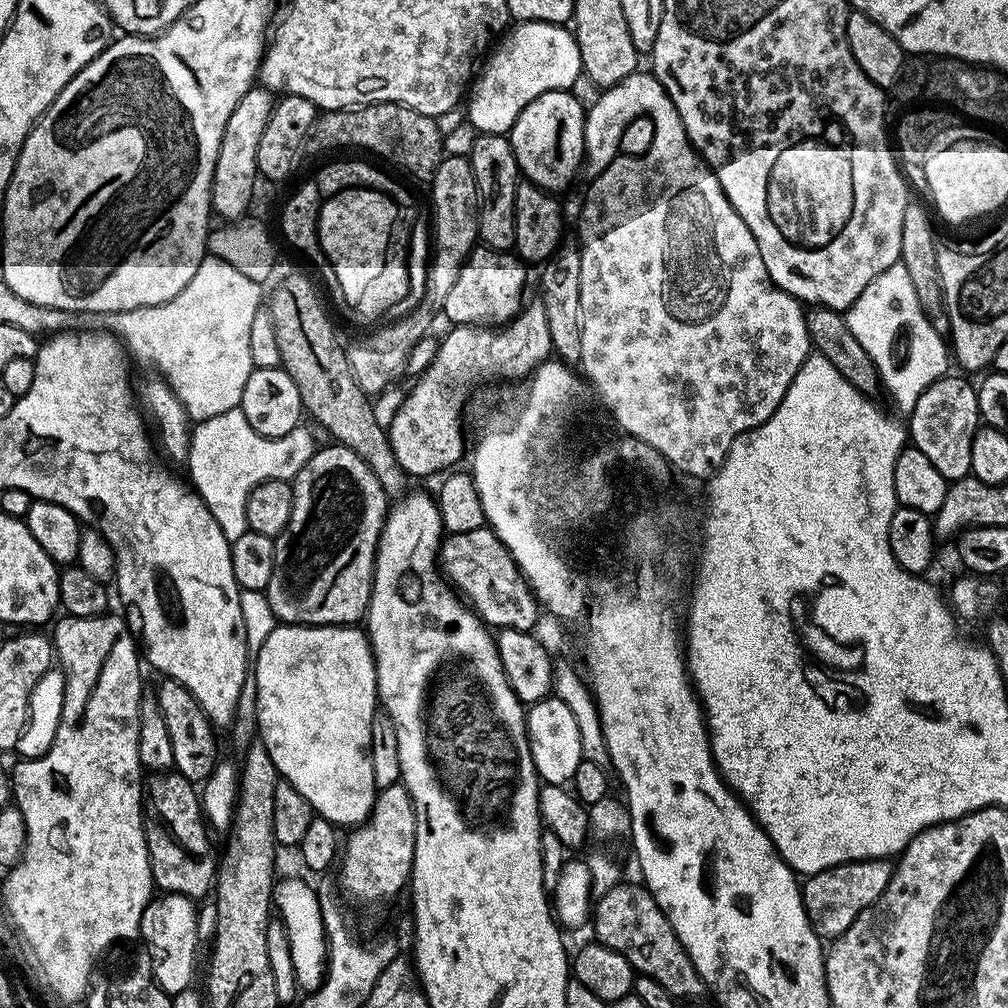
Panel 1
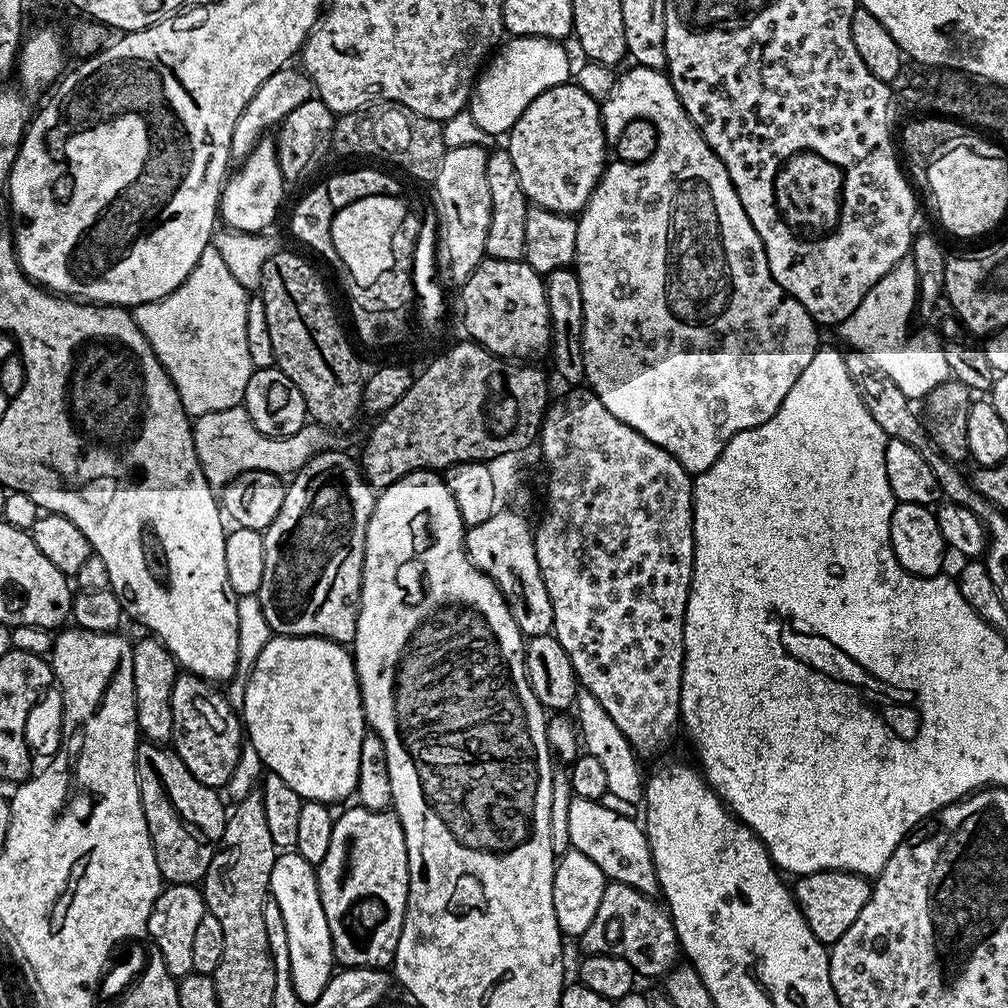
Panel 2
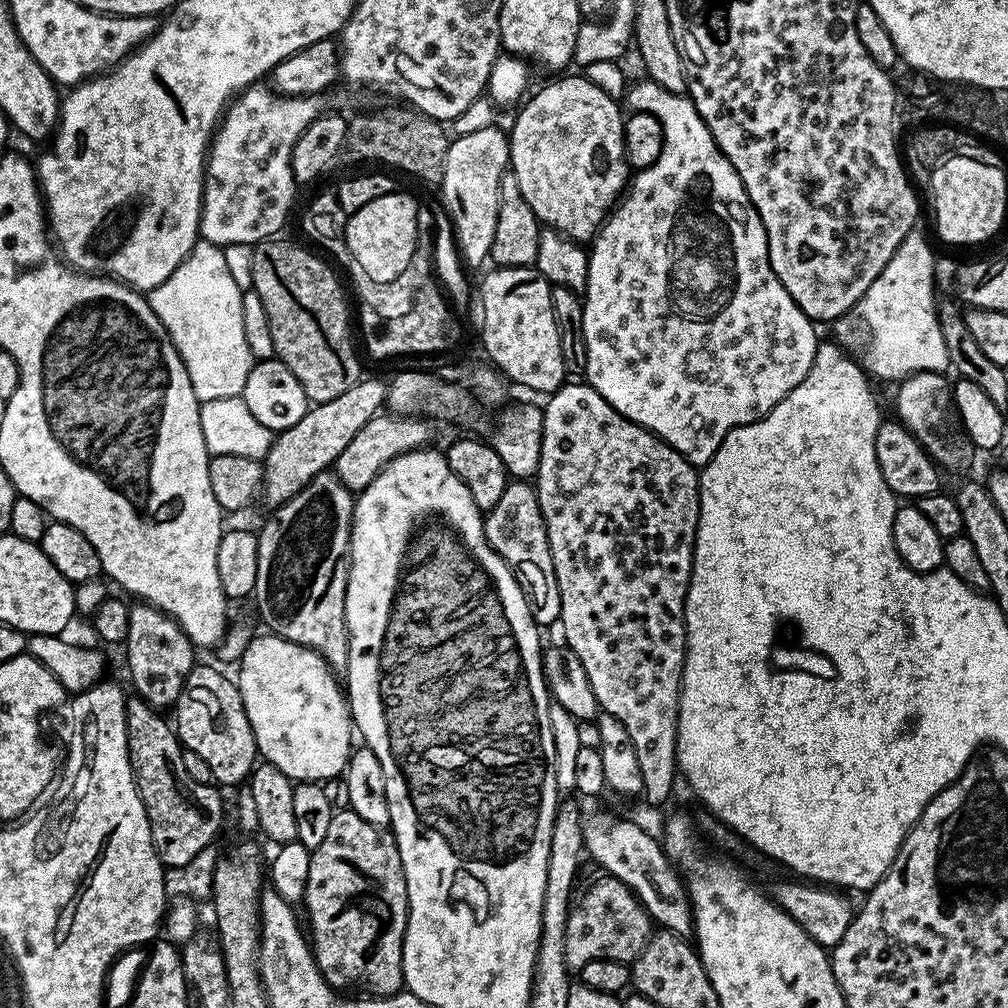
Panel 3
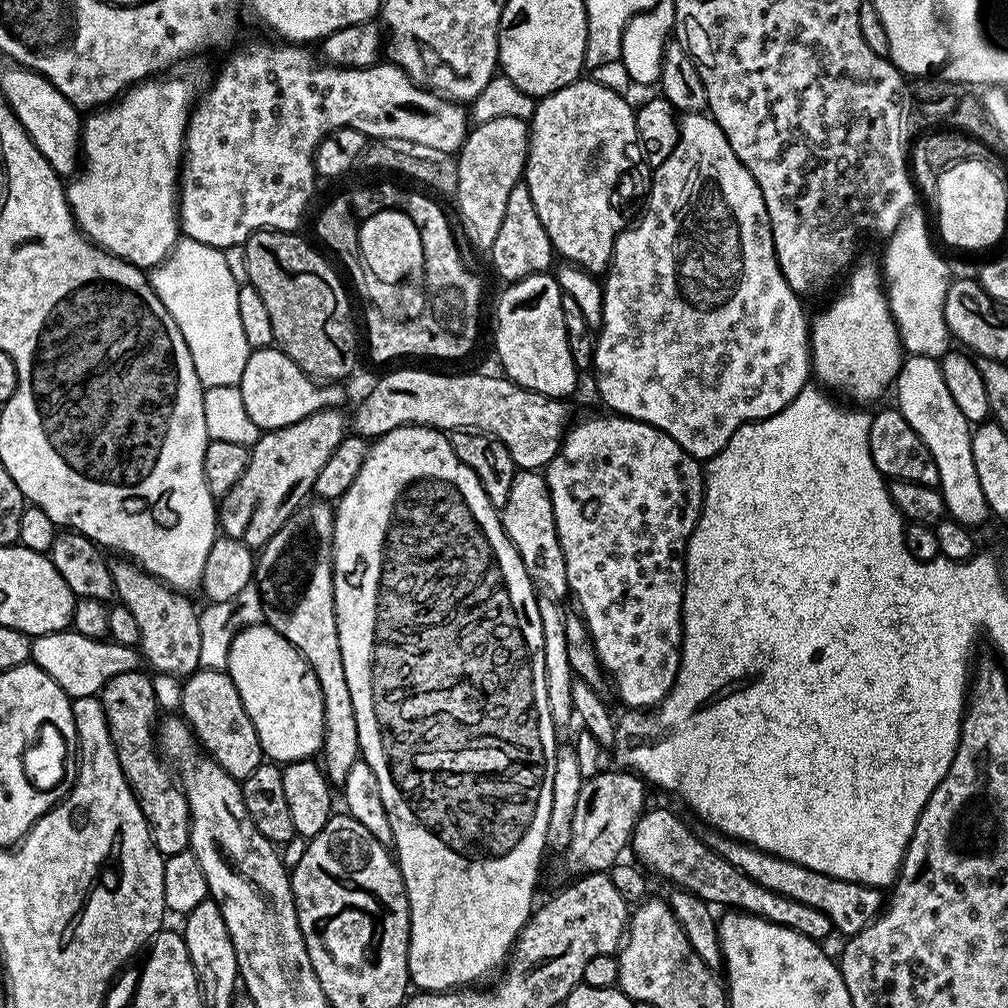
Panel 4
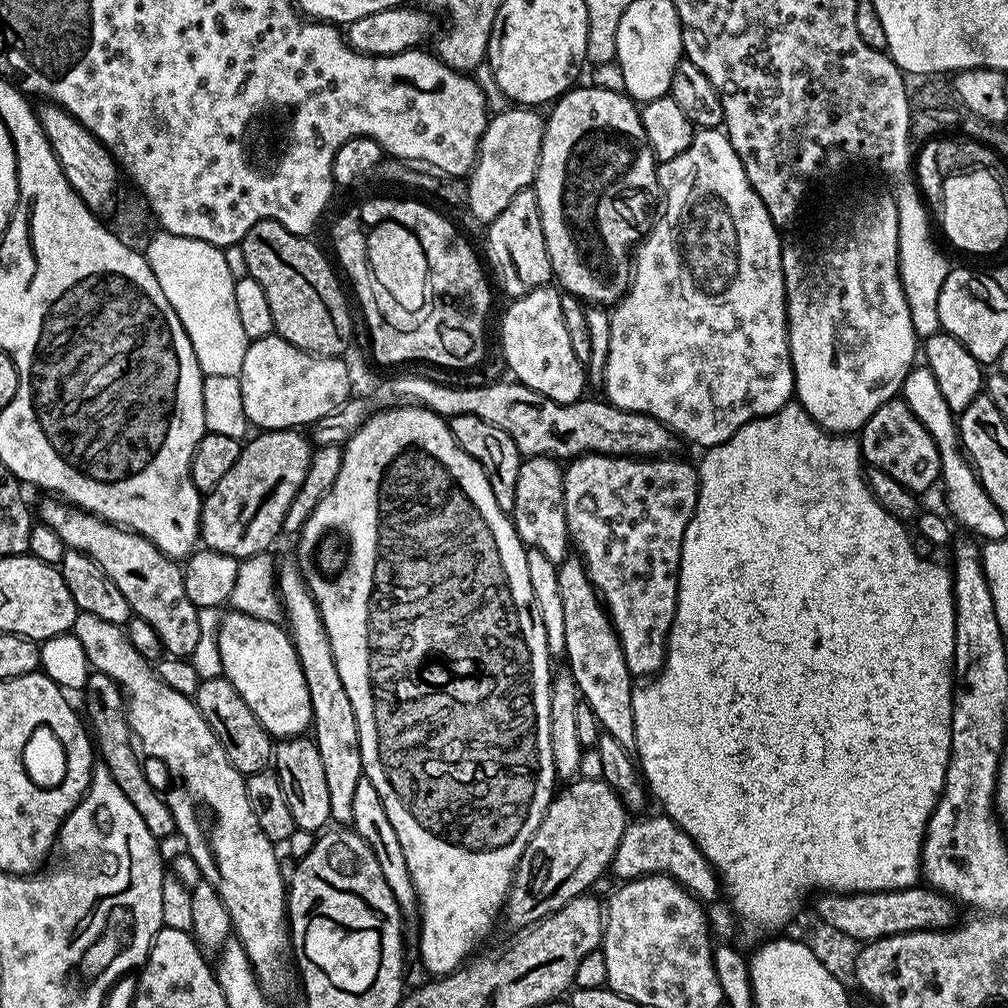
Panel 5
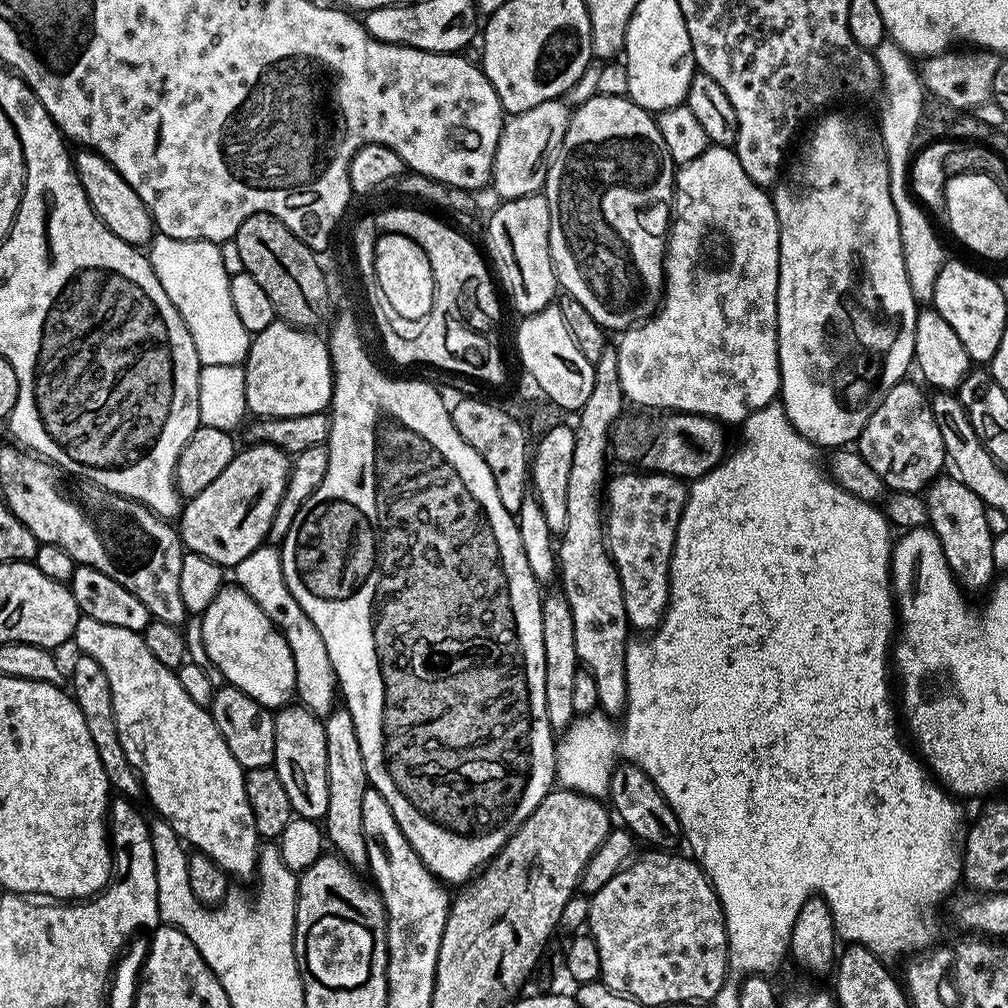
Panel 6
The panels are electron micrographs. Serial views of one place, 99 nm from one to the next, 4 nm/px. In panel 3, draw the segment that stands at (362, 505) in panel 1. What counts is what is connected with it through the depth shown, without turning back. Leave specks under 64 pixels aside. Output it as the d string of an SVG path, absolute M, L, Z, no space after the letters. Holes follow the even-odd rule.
M335 471L319 472L294 498L280 505L258 532L258 582L254 593L256 608L269 633L295 644L313 648L333 672L348 671L350 642L346 626L346 586L348 585L348 547L352 541L354 494L338 479Z

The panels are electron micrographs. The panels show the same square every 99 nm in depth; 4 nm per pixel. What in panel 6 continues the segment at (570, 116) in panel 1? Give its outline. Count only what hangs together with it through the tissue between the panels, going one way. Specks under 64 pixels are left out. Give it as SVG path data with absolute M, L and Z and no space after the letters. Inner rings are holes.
M592 94L585 104L575 105L572 117L568 123L566 136L562 138L562 146L557 150L548 164L548 177L542 189L542 195L548 199L550 206L550 254L552 265L556 271L557 285L567 295L578 298L590 318L594 318L605 330L623 330L633 324L641 323L655 313L664 295L664 258L666 255L666 240L660 236L659 228L669 223L670 204L676 187L677 169L670 158L670 150L666 150L666 142L658 130L653 113L647 112L628 99L627 96L601 96Z

